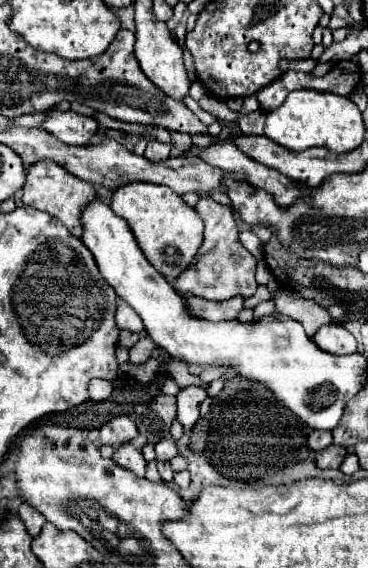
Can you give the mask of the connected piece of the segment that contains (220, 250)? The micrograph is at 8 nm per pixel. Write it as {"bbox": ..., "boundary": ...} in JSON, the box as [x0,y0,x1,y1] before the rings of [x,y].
{"bbox":[174,196,258,300],"boundary":[[[210,196],[200,198],[194,210],[204,220],[204,242],[196,254],[196,262],[176,276],[174,288],[180,294],[192,294],[206,300],[226,300],[232,296],[250,298],[258,286],[254,280],[256,260],[240,242],[240,230],[236,226],[232,210],[224,204],[214,202]]]}

